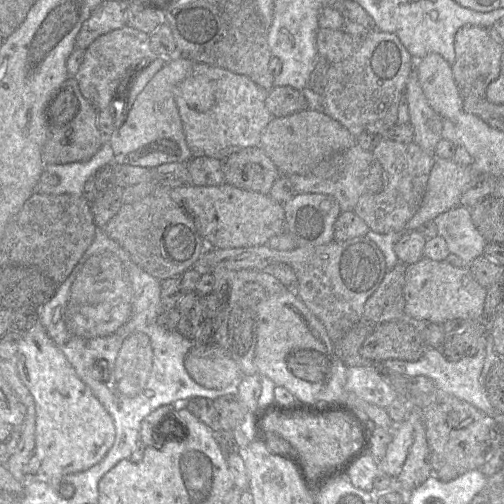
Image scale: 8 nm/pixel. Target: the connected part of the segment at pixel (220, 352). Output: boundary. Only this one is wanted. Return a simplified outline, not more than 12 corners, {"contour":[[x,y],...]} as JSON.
{"contour":[[195,342],[184,357],[206,389],[237,385],[238,364],[216,343]]}

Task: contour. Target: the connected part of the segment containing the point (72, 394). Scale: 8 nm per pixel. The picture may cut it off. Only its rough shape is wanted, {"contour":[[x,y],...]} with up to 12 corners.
{"contour":[[39,320],[15,364],[58,492],[115,441],[113,419]]}

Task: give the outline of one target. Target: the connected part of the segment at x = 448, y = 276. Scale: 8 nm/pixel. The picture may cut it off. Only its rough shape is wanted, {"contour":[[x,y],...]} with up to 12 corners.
{"contour":[[406,266],[405,318],[480,320],[487,289],[468,266]]}

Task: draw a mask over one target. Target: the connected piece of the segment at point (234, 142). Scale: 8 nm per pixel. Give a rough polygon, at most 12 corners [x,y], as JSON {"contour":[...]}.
{"contour":[[195,63],[175,90],[192,157],[260,146],[268,90]]}

